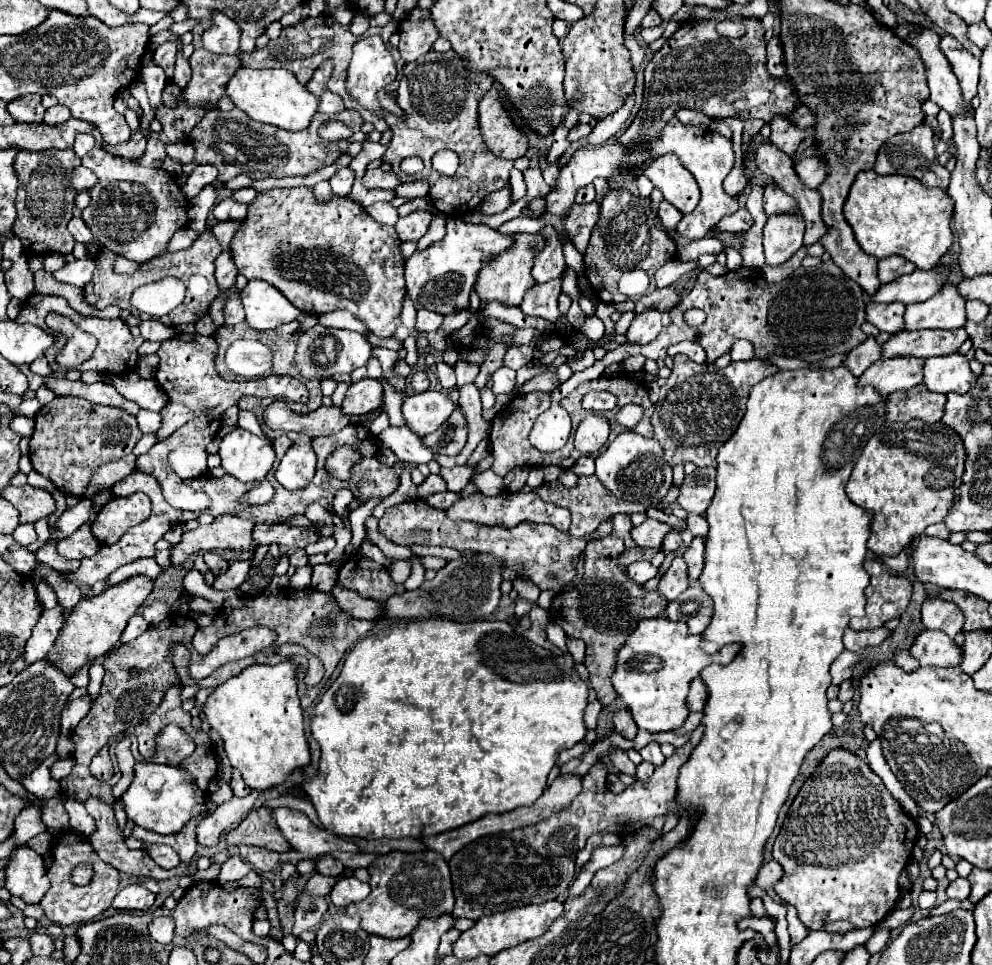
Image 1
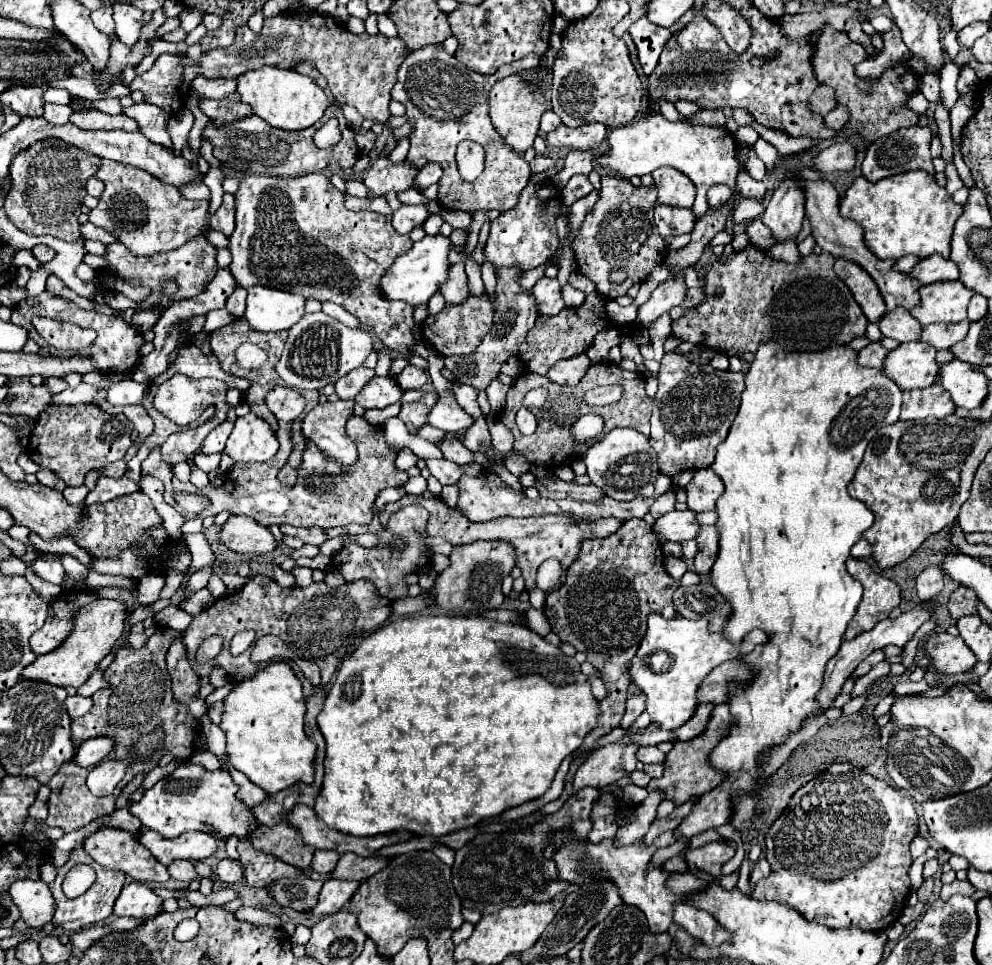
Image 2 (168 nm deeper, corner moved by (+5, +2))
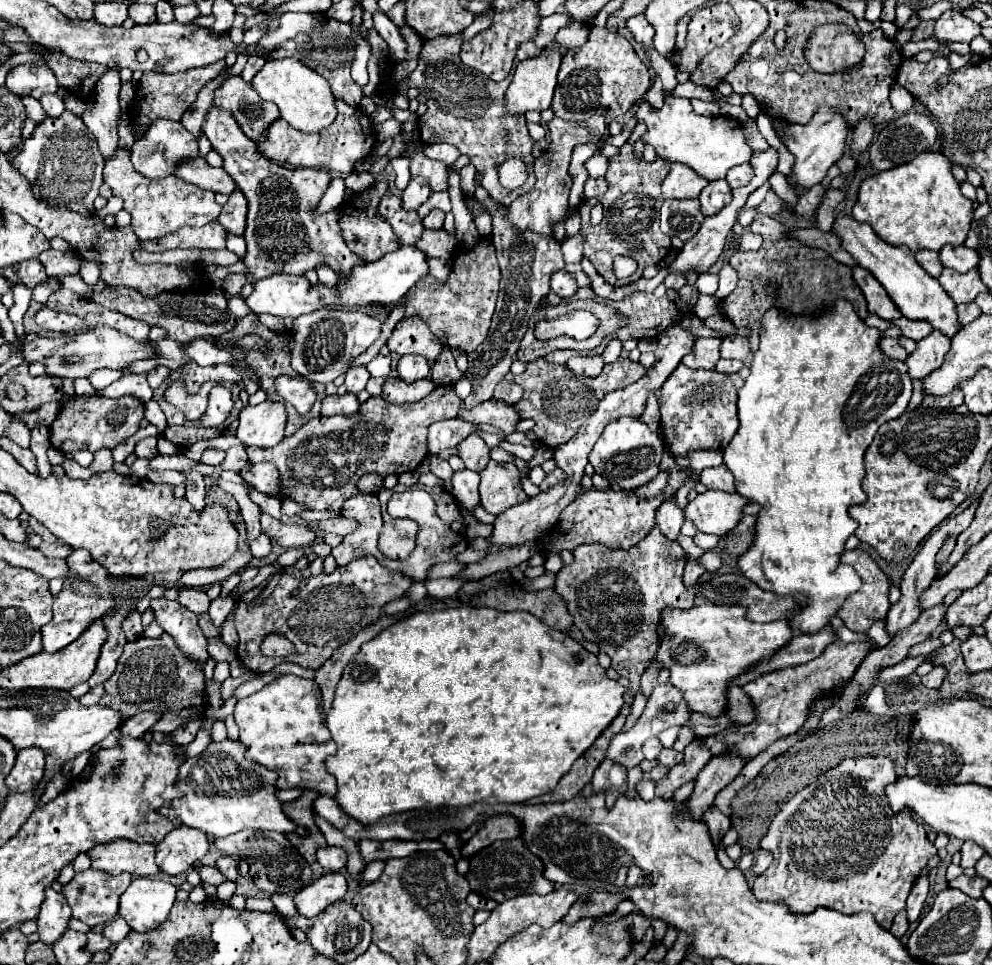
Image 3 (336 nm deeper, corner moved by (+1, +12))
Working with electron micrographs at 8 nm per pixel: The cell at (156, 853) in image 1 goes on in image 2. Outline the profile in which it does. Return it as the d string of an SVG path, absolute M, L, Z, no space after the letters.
M175 861L169 865L169 875L177 881L201 881L201 875L197 873L195 865L189 861Z

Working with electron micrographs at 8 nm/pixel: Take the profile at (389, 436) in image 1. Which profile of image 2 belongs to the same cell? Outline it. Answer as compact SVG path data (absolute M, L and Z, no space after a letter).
M429 459L427 469L441 485L457 485L461 475L473 475L481 471L481 465L473 463L469 467L459 467L455 463L449 463L447 459Z

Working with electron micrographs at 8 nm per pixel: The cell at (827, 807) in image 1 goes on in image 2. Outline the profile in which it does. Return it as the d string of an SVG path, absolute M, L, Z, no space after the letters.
M833 763L827 771L801 787L781 817L771 825L765 837L765 857L771 863L771 875L755 883L751 897L787 903L805 919L831 929L857 925L863 931L883 931L899 919L911 891L909 867L913 859L909 843L915 835L917 813L907 793L851 763Z

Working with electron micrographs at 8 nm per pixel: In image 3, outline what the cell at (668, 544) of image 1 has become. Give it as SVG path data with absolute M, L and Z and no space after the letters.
M697 533L693 537L693 541L695 541L697 547L701 547L705 551L711 551L711 549L715 549L719 545L719 537L717 535L709 535L709 533Z

